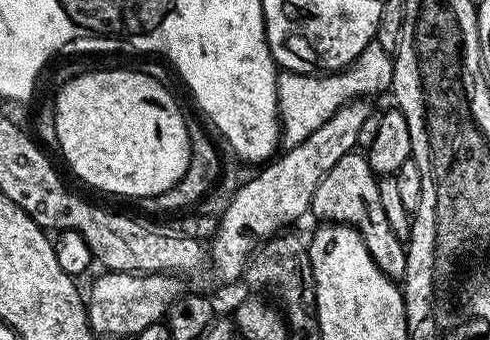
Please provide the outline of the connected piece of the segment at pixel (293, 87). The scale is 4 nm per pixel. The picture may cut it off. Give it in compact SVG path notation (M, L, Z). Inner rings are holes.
M374 41L359 53L359 57L349 67L332 73L318 73L316 75L300 75L294 71L282 70L277 77L277 113L281 117L281 142L282 148L288 149L307 141L319 125L331 121L335 113L343 105L355 99L365 99L372 93L375 83L371 79L361 79L357 85L353 82L361 76L365 67L371 67L381 57L381 50Z

